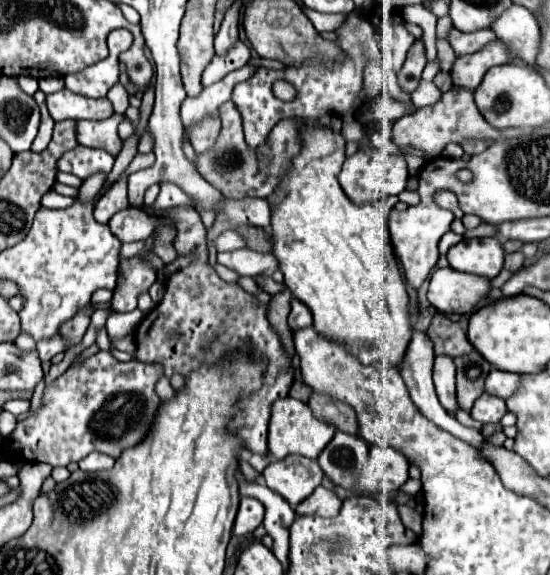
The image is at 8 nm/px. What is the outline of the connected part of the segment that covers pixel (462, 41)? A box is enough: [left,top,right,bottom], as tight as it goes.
[450,28,496,56]

